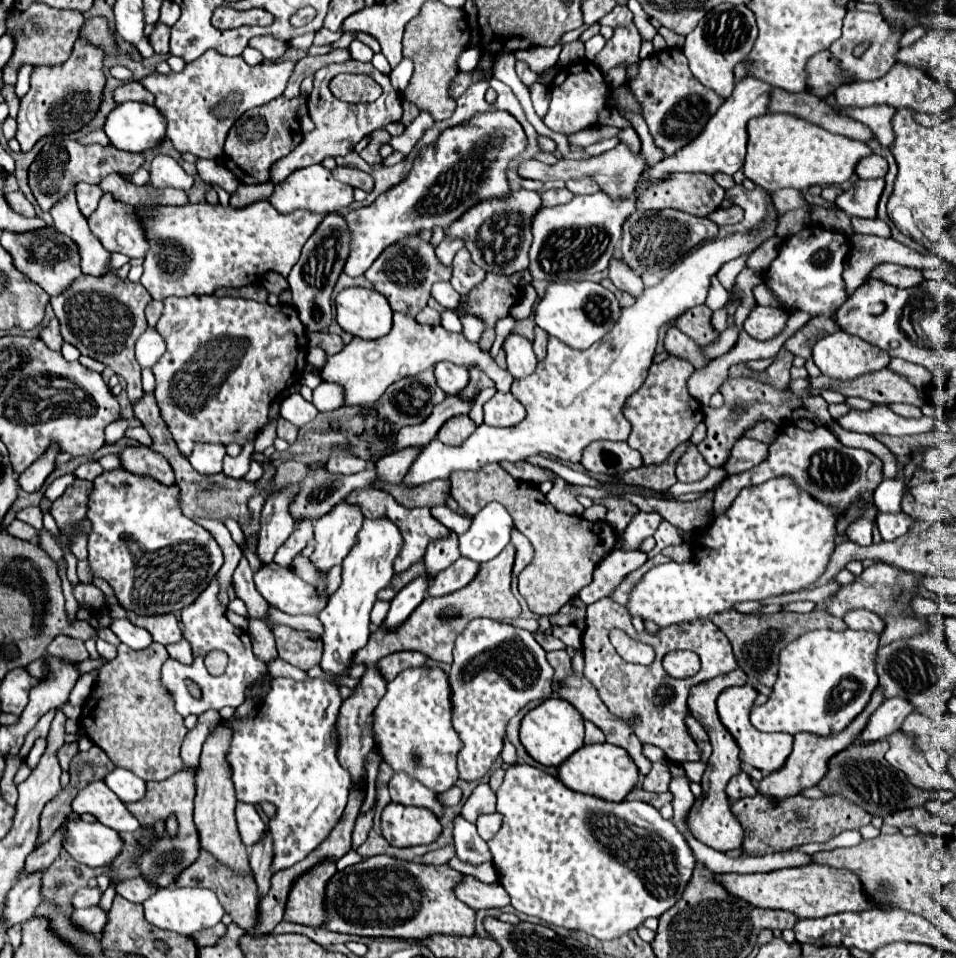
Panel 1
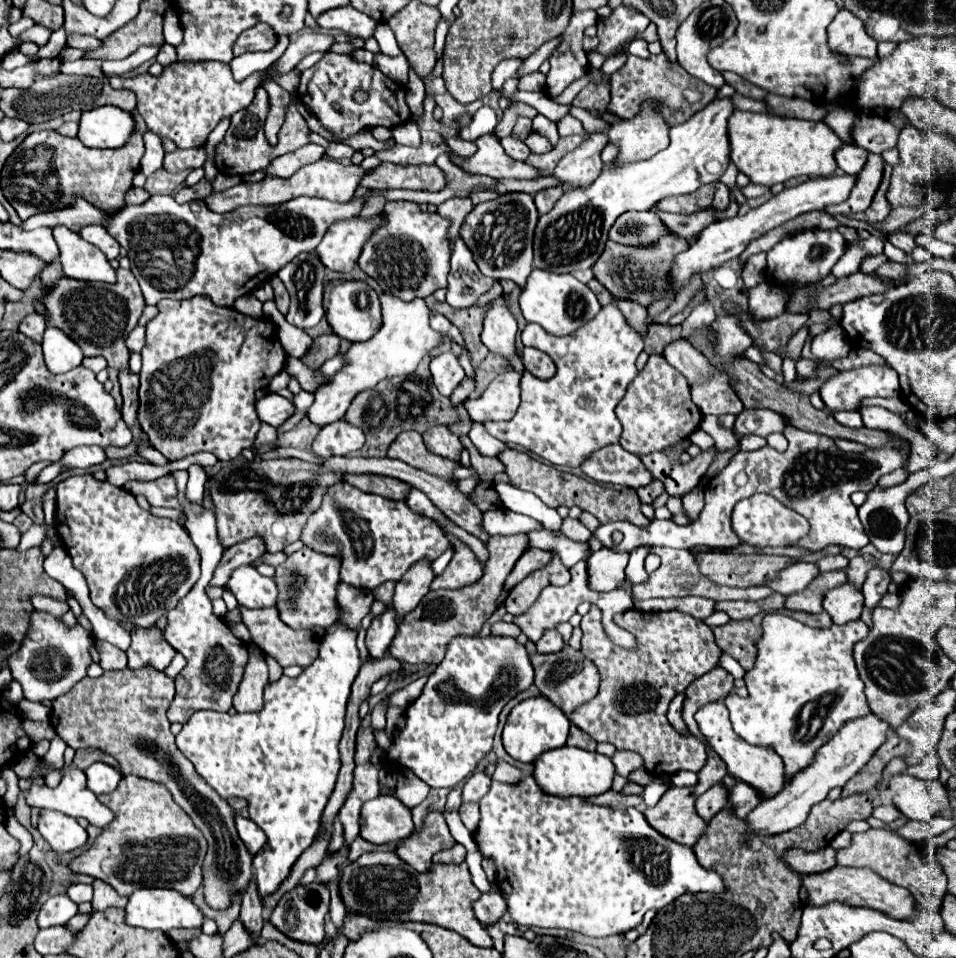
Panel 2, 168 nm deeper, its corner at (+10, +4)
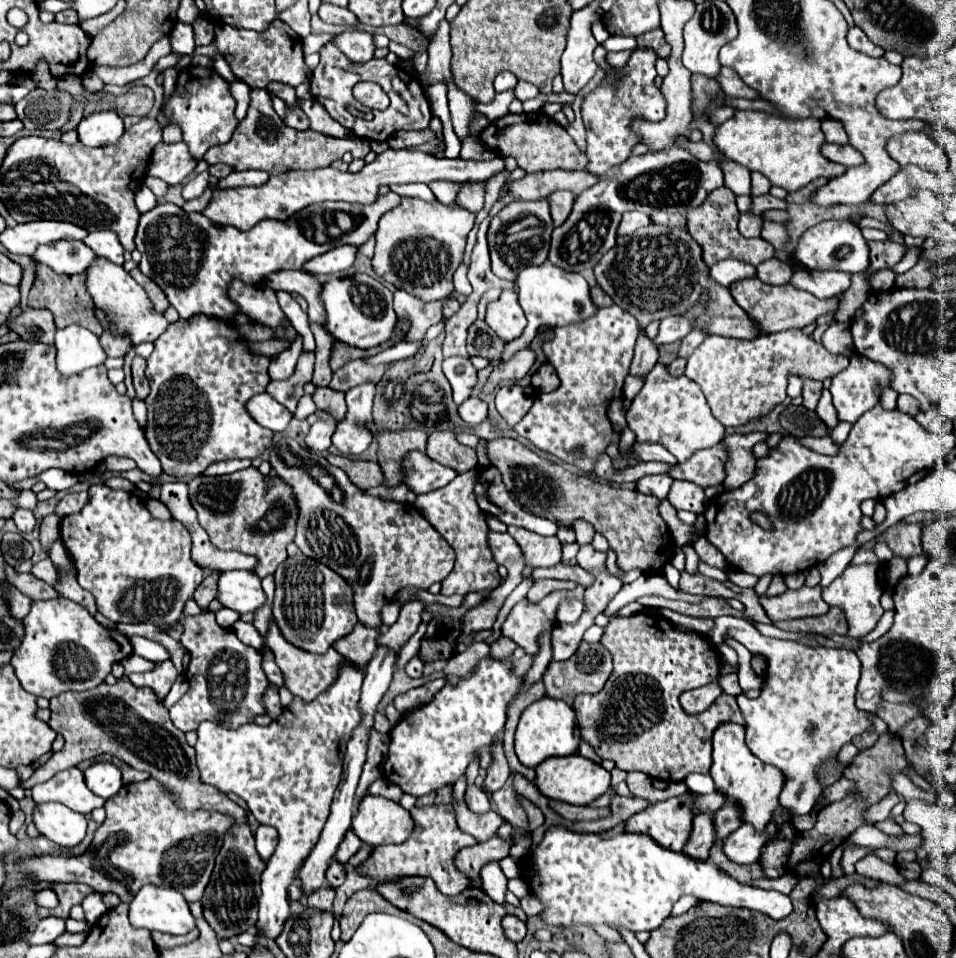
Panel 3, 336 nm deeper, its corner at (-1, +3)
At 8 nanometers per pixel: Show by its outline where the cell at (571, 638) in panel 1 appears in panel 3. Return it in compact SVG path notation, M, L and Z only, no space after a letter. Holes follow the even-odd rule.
M577 586L573 592L553 592L541 602L533 604L527 598L513 606L507 620L501 626L501 636L513 640L525 654L537 654L537 636L555 624L555 610L561 600L583 598L583 586Z

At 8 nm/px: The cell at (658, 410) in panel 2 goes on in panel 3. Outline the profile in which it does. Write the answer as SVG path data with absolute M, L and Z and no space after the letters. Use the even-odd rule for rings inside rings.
M655 364L647 374L643 388L627 412L627 424L639 442L663 444L677 458L677 462L685 462L701 448L719 444L725 432L725 428L715 418L711 418L711 410L701 388L685 376L671 376L663 364Z

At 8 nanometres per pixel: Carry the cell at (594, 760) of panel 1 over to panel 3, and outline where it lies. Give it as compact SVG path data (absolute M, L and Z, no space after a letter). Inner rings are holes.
M571 754L565 758L547 758L545 762L541 762L535 768L537 776L535 776L535 786L539 788L539 792L551 800L561 800L567 804L579 804L585 806L589 802L593 802L595 798L599 798L601 794L605 794L609 790L609 782L611 782L611 774L601 768L599 764L579 756L579 754Z

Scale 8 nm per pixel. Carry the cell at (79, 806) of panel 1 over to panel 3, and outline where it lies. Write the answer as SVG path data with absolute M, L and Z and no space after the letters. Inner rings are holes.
M75 766L55 774L51 780L47 780L43 784L33 786L31 794L37 804L61 802L79 814L89 814L91 810L101 808L105 804L103 798L95 796L87 788L87 784L83 782L83 772Z

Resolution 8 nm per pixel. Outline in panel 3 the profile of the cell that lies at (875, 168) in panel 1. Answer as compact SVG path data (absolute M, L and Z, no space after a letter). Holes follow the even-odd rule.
M823 144L821 146L821 154L825 154L827 160L831 162L837 162L837 164L843 164L843 166L859 166L863 164L863 156L849 144L845 146L839 146L839 144Z

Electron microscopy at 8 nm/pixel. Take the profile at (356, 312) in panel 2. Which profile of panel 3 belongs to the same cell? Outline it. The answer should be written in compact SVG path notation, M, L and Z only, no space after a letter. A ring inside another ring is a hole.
M353 274L347 278L333 278L321 286L321 302L325 308L323 328L339 342L357 346L357 348L373 348L389 340L395 326L395 310L393 310L393 294L375 278L367 274Z

